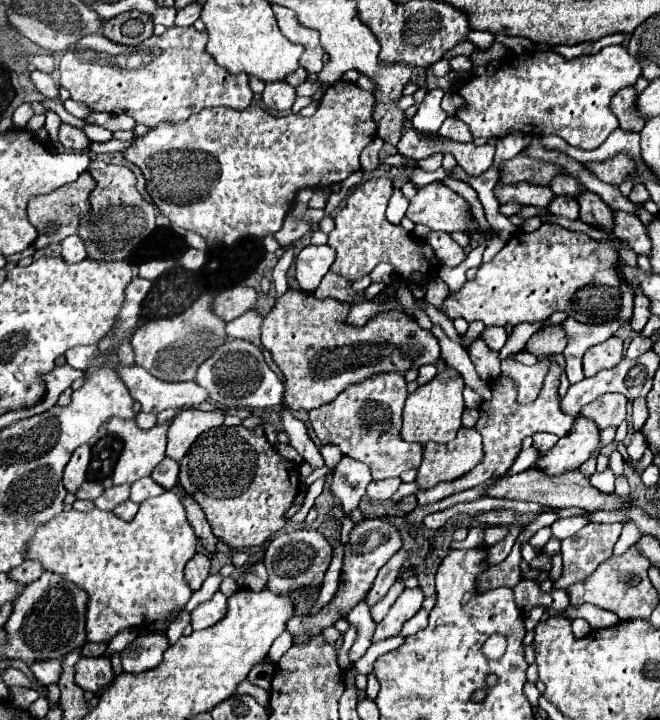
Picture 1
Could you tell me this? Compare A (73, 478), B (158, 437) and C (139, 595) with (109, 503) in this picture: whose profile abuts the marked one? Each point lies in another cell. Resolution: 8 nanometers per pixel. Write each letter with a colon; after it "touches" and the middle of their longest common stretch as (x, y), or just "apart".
A: apart
B: touches (122, 484)
C: touches (103, 510)

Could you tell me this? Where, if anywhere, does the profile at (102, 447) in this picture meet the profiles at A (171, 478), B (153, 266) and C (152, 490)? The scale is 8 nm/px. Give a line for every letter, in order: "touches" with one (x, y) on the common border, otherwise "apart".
A: apart
B: apart
C: apart

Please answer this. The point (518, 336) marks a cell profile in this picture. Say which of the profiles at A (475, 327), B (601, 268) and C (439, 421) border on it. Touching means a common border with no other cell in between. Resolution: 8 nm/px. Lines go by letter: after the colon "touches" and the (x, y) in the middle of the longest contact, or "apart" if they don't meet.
A: apart
B: touches (529, 322)
C: apart

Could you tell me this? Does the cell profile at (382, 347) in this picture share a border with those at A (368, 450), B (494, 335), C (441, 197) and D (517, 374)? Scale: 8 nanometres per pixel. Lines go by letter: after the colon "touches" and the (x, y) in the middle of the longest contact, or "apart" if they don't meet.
A: touches (356, 384)
B: apart
C: apart
D: apart

